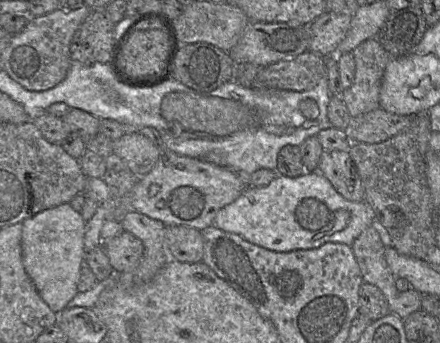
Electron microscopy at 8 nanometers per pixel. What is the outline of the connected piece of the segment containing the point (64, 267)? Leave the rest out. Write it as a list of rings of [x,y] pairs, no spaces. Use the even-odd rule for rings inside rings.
[[[69,203],[43,210],[22,222],[21,256],[24,269],[42,300],[56,314],[63,311],[78,293],[80,270],[85,264],[85,225],[81,213],[75,211]]]

